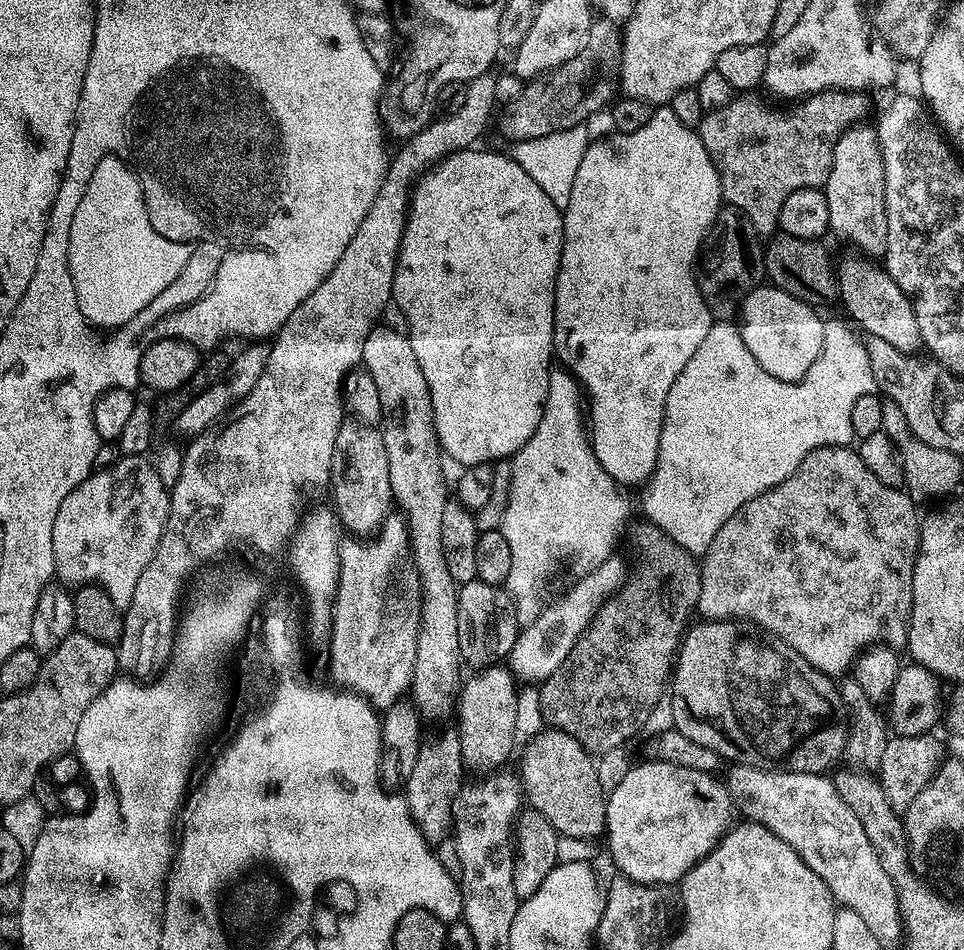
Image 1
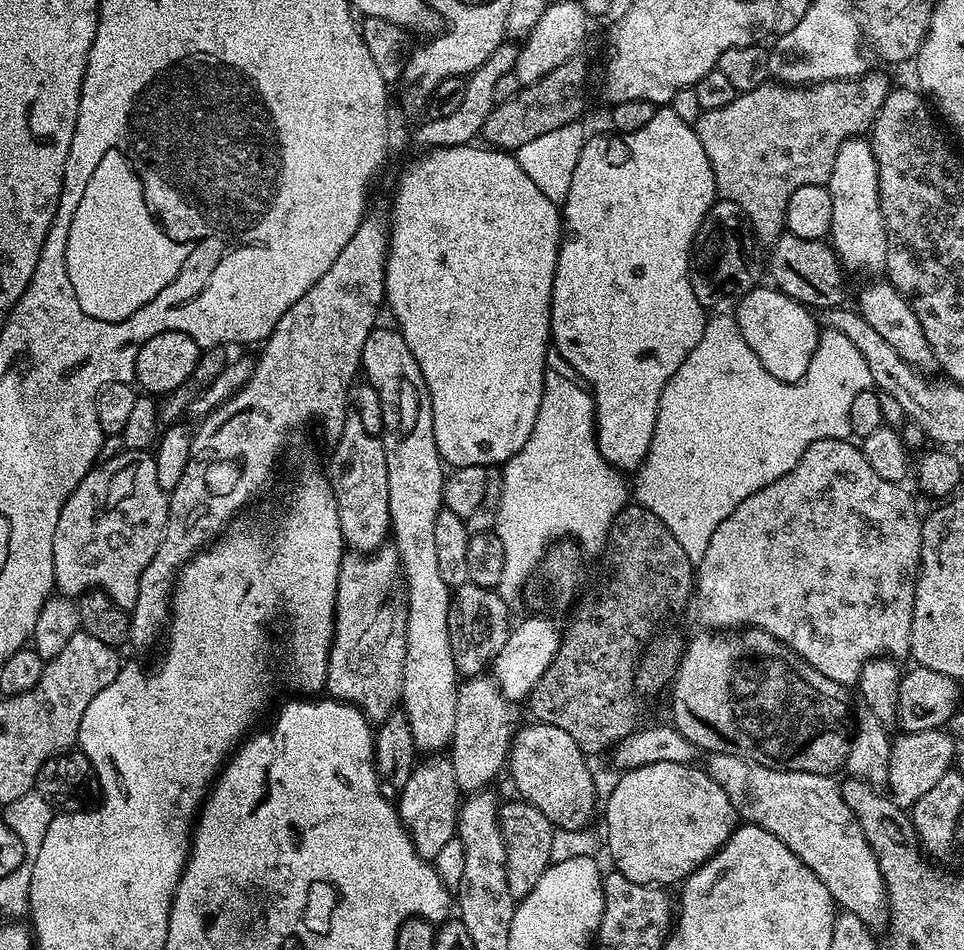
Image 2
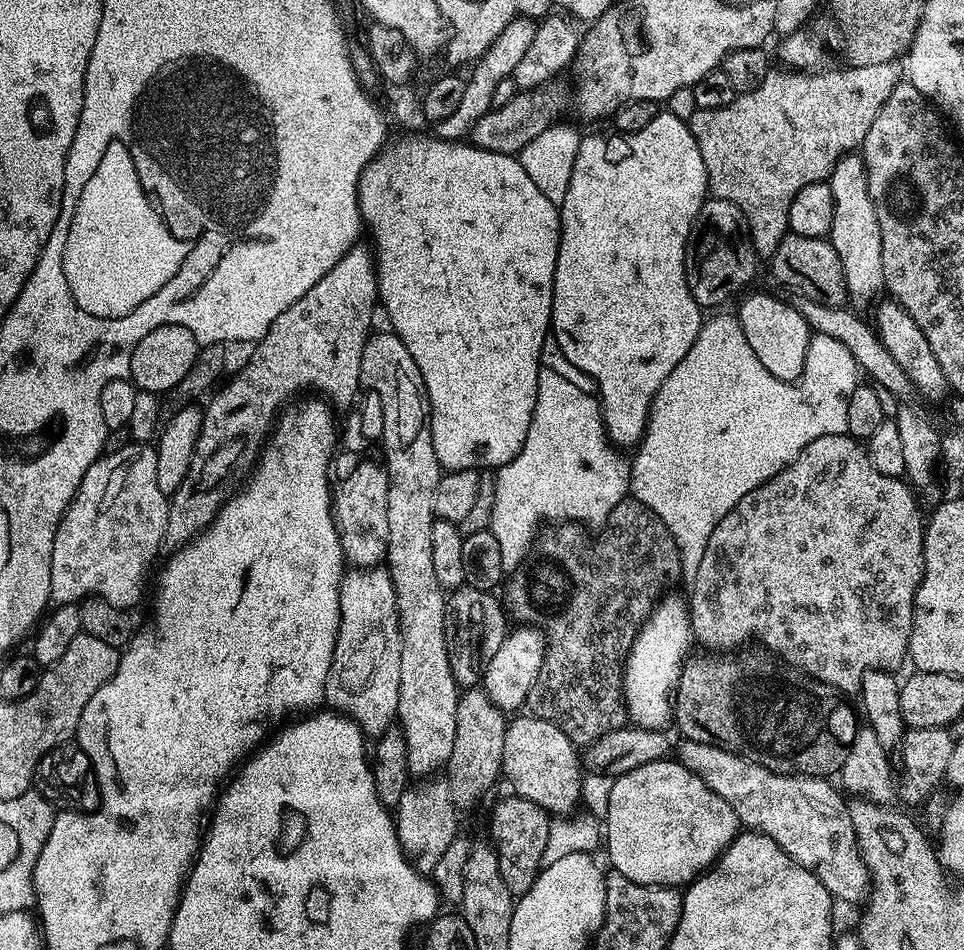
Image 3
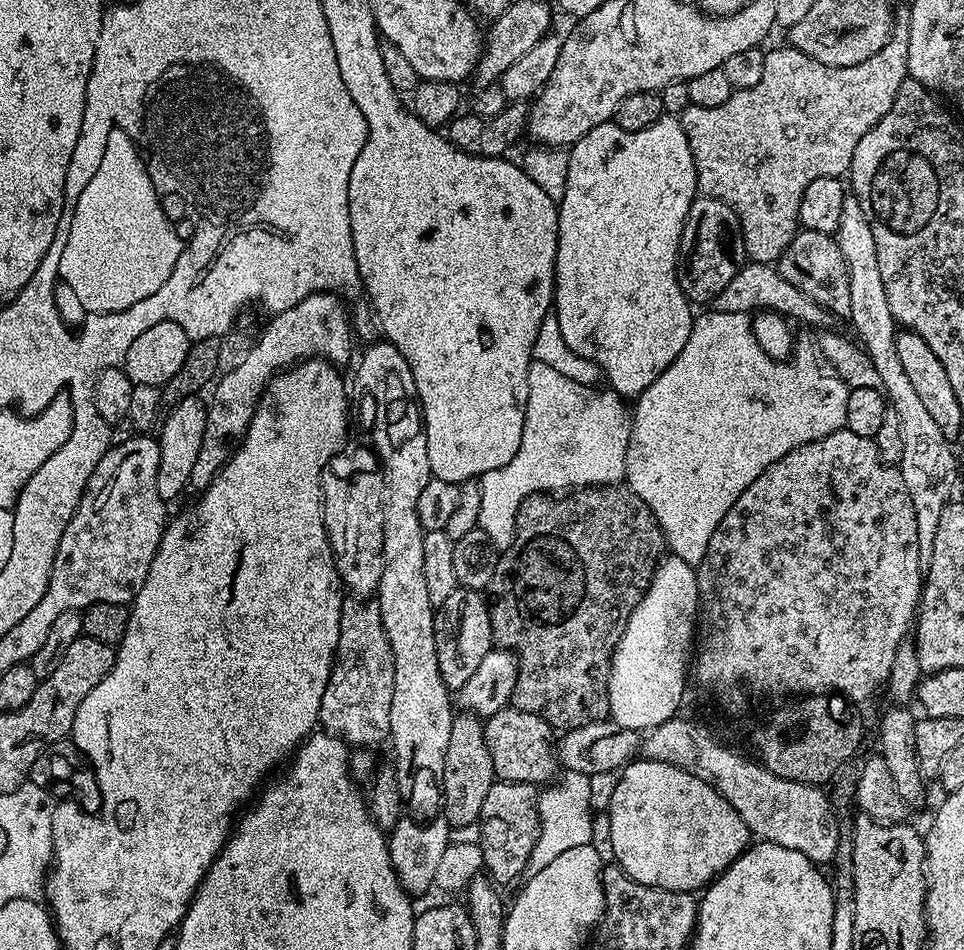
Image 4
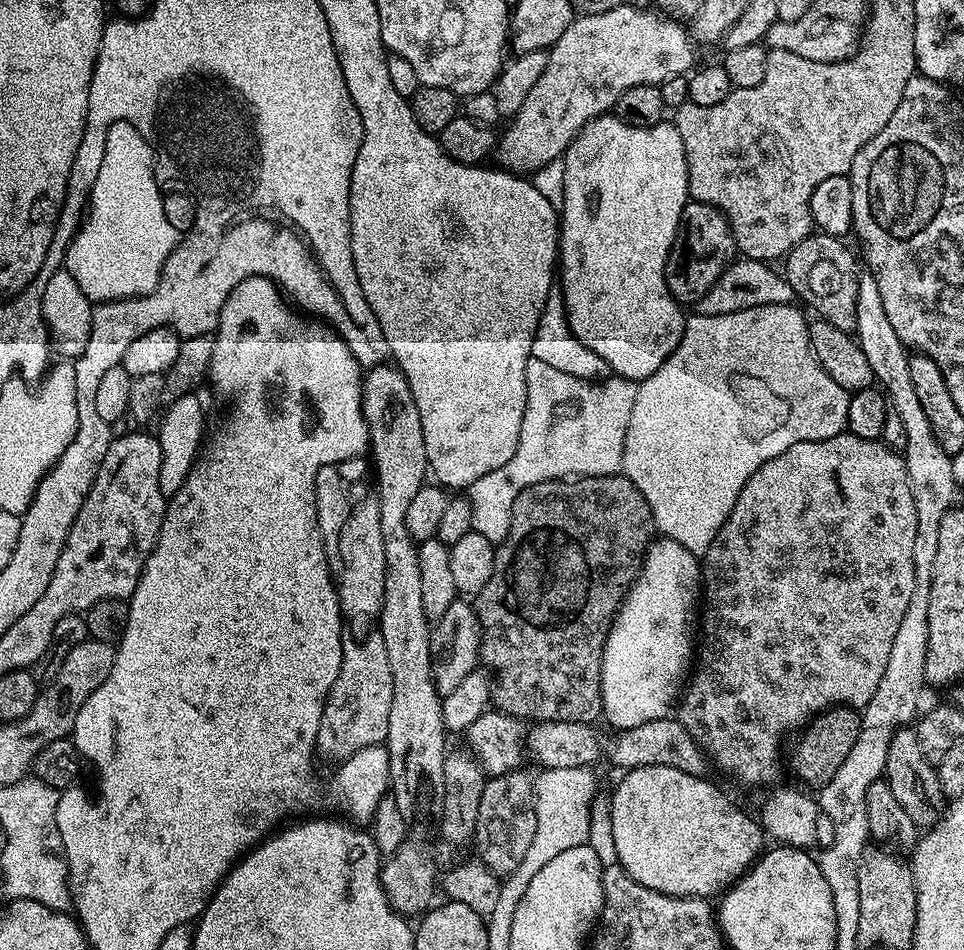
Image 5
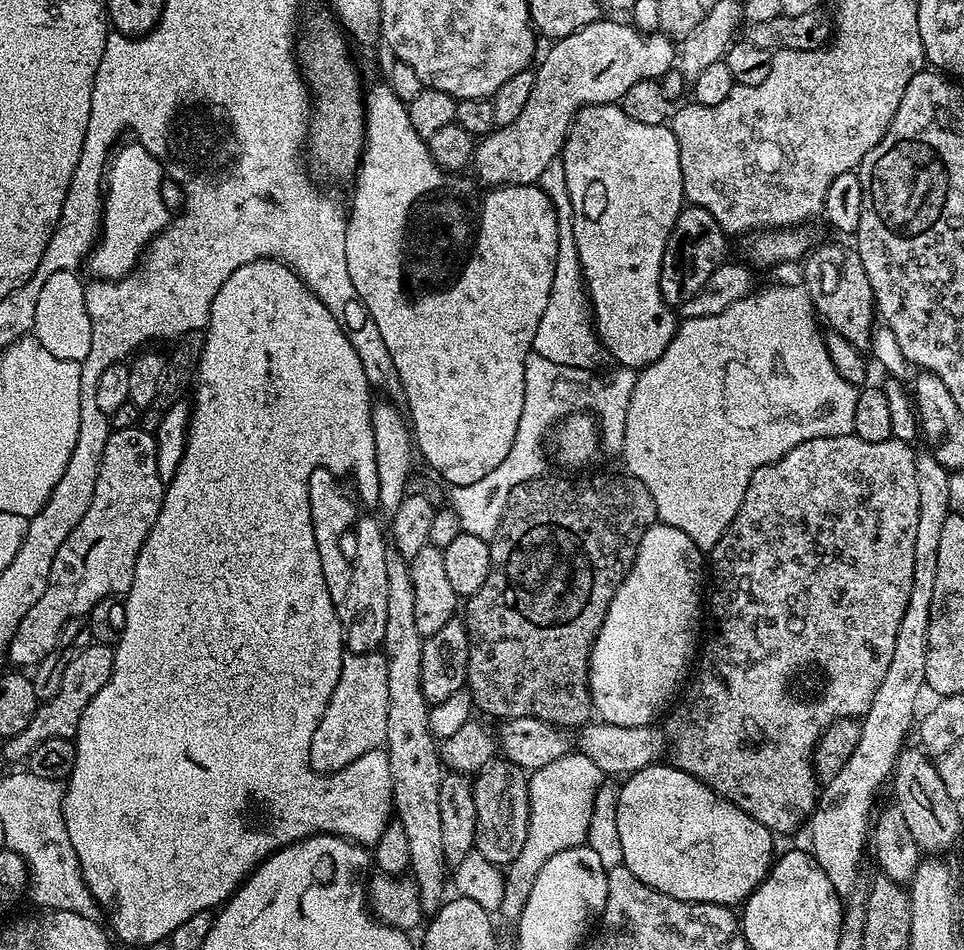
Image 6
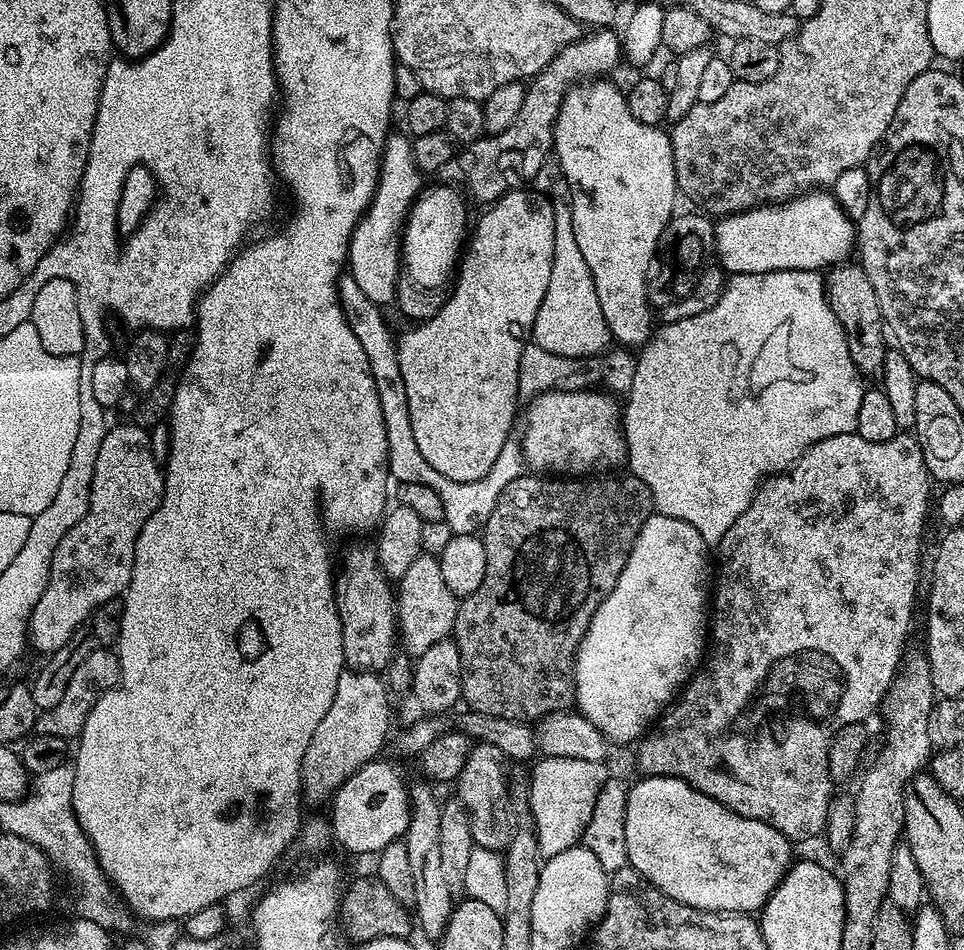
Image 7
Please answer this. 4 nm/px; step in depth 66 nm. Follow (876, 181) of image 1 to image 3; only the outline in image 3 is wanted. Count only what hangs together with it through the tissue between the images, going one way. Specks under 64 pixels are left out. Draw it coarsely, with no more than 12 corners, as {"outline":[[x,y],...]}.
{"outline":[[863,159],[831,174],[830,242],[851,307],[881,299],[882,234]]}

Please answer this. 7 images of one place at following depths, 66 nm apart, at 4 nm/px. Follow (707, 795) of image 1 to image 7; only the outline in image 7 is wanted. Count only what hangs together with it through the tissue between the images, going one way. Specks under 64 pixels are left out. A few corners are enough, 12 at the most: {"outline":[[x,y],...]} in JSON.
{"outline":[[673,776],[625,804],[628,864],[707,912],[759,913],[794,863],[774,825]]}

